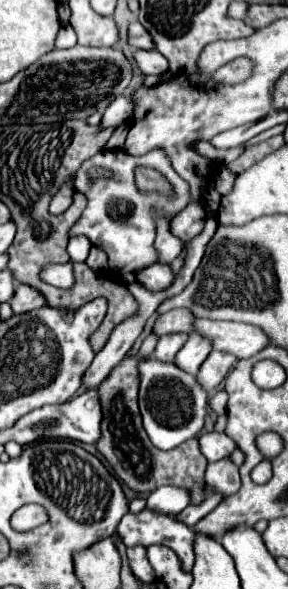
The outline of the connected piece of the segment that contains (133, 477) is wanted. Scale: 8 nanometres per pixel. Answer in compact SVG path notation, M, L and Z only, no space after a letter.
M124 358L110 376L98 388L102 400L102 436L96 442L96 448L114 468L116 476L136 492L152 492L164 484L184 486L192 490L192 504L202 502L202 482L206 470L206 458L200 454L198 440L192 438L178 446L176 450L162 452L148 442L148 436L142 428L142 418L138 410L138 368L136 358Z

